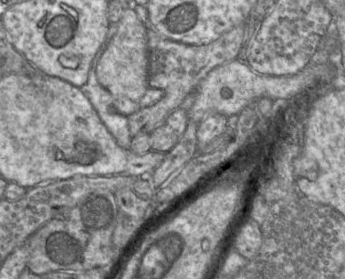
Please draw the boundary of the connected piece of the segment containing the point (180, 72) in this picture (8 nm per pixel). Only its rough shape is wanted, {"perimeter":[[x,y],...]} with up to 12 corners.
{"perimeter":[[245,23],[204,45],[147,26],[149,87],[165,96],[128,116],[152,133],[215,67],[238,57]]}

